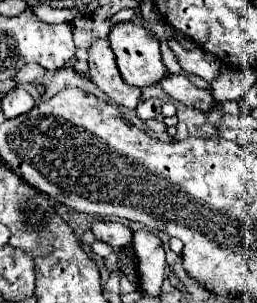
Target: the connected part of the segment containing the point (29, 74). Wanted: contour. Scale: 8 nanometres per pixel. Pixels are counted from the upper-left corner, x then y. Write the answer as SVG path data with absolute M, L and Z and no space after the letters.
M28 63L28 65L24 65L24 67L16 73L16 77L18 77L18 81L20 81L20 83L38 81L38 79L42 79L44 75L46 75L44 67L40 67L40 65L36 65L36 63Z

